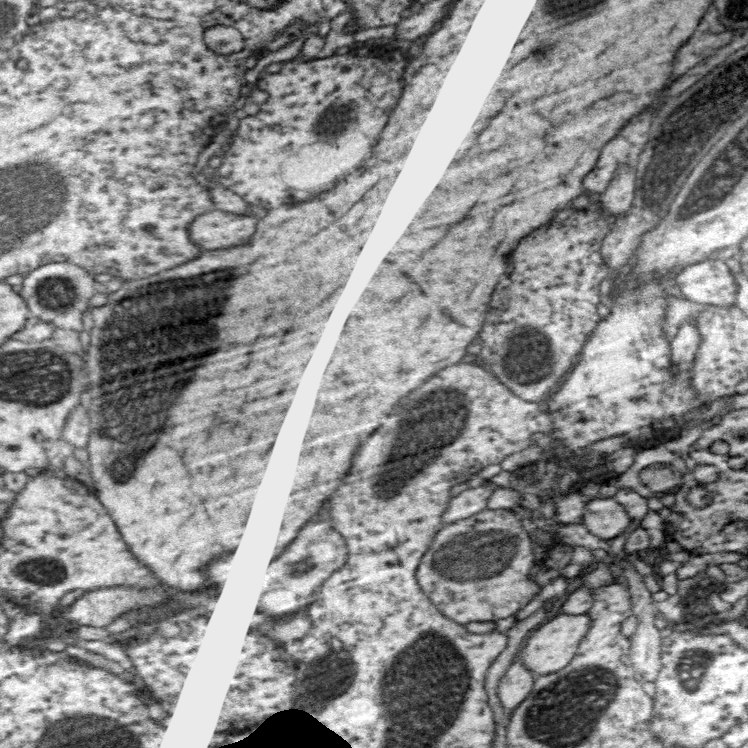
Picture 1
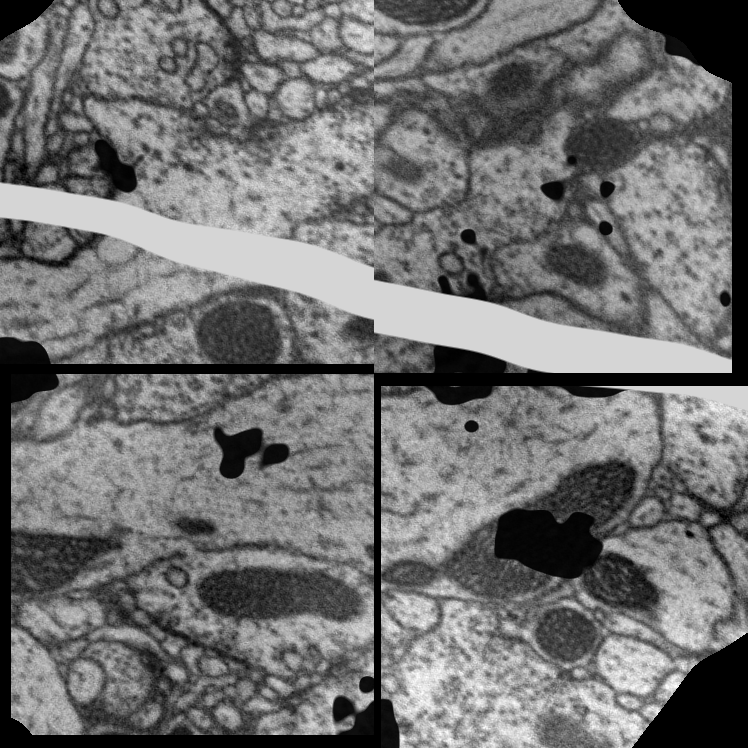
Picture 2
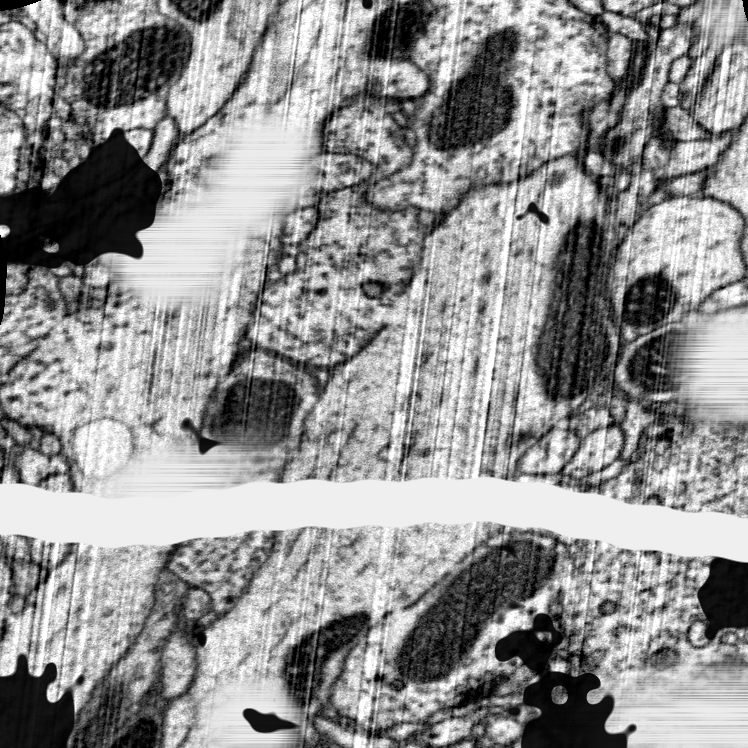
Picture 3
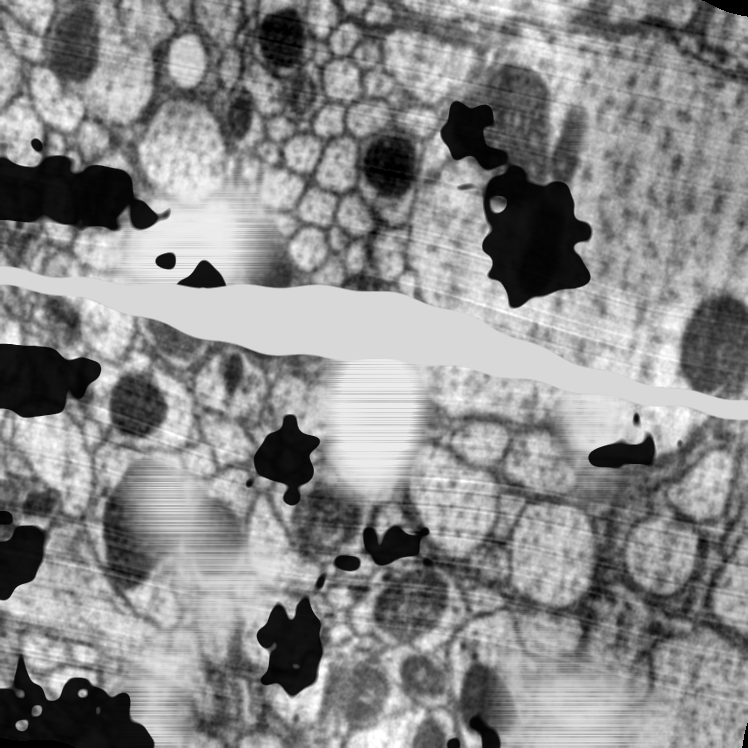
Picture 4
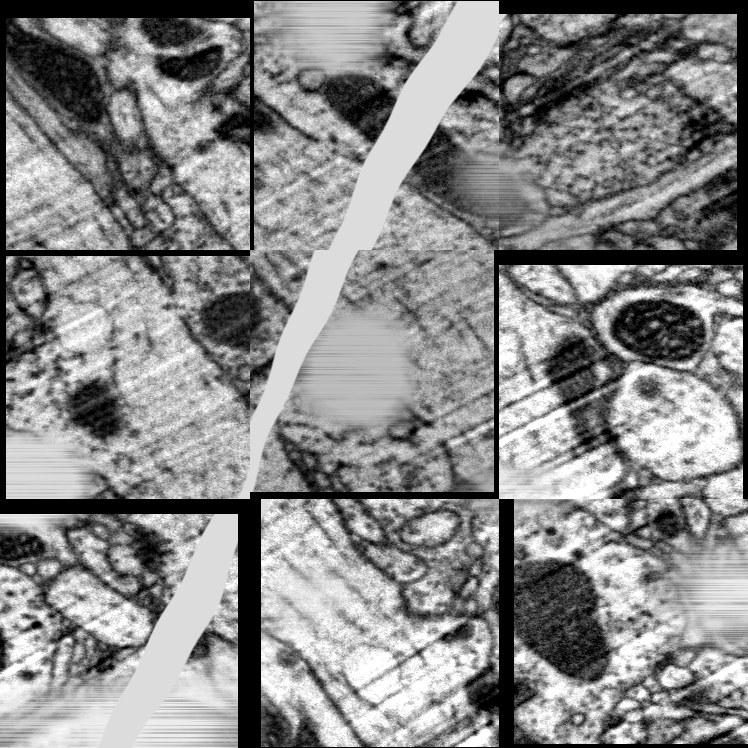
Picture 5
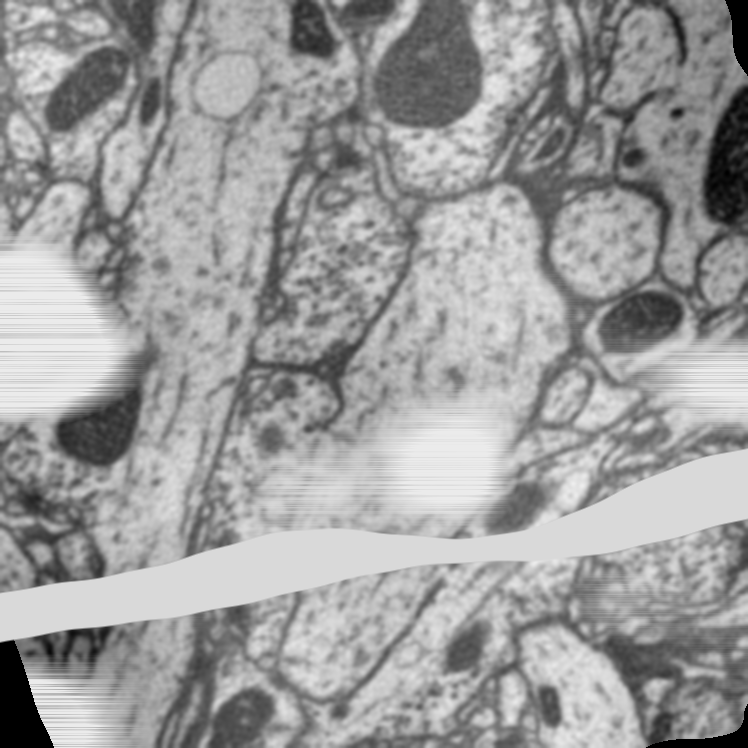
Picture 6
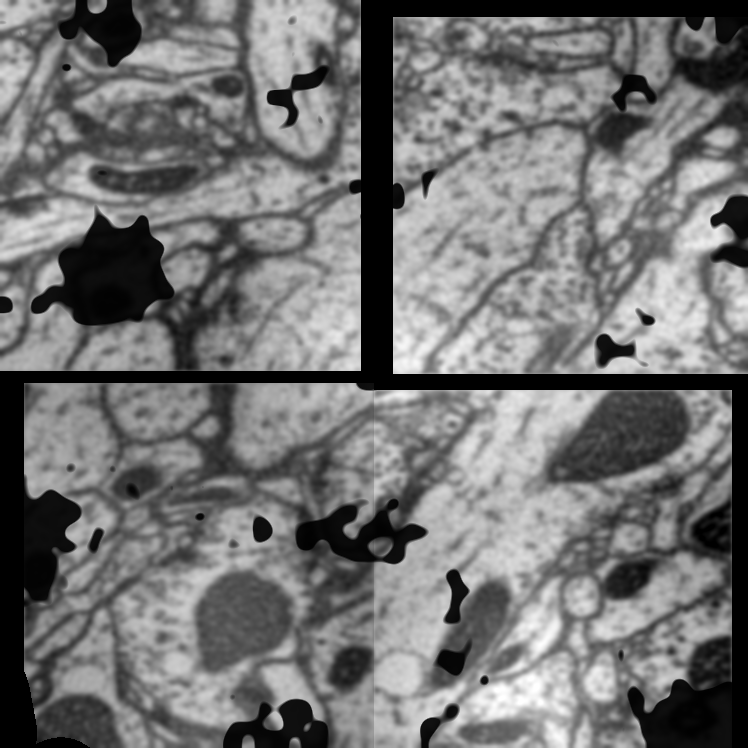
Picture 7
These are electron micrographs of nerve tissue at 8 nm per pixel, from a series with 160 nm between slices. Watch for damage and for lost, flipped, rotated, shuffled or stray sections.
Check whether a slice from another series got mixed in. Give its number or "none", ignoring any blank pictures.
4

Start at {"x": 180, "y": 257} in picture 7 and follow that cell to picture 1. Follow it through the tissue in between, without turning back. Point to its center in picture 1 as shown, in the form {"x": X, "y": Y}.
{"x": 218, "y": 229}

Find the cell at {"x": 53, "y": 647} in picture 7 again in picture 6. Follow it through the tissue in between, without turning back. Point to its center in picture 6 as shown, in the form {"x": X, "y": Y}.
{"x": 589, "y": 4}

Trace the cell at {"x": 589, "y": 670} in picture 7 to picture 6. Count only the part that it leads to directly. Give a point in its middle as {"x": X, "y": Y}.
{"x": 24, "y": 141}

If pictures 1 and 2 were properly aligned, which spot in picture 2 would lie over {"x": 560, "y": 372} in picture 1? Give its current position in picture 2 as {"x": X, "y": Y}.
{"x": 231, "y": 293}

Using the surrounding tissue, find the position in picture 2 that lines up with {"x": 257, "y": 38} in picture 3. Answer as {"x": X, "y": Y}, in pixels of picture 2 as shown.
{"x": 522, "y": 52}

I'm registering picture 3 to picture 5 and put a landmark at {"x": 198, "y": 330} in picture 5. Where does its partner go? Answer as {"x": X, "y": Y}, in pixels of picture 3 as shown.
{"x": 215, "y": 419}

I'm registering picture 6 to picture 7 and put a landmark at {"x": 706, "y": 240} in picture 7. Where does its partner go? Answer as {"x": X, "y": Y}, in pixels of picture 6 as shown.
{"x": 141, "y": 652}

